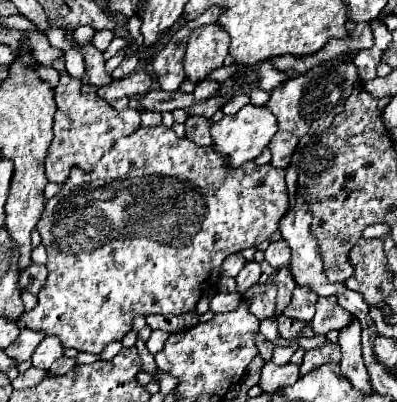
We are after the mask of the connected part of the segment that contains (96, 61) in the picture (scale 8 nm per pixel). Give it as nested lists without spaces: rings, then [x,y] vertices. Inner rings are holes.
[[[65,29],[65,39],[77,49],[77,51],[81,51],[81,55],[83,55],[83,59],[85,59],[85,71],[87,71],[87,77],[89,77],[89,85],[107,85],[107,81],[111,81],[111,77],[105,73],[105,69],[103,69],[103,65],[105,65],[105,61],[103,61],[103,55],[101,55],[101,51],[97,51],[93,45],[79,45],[77,43],[77,39],[73,37],[73,31],[71,29]]]

